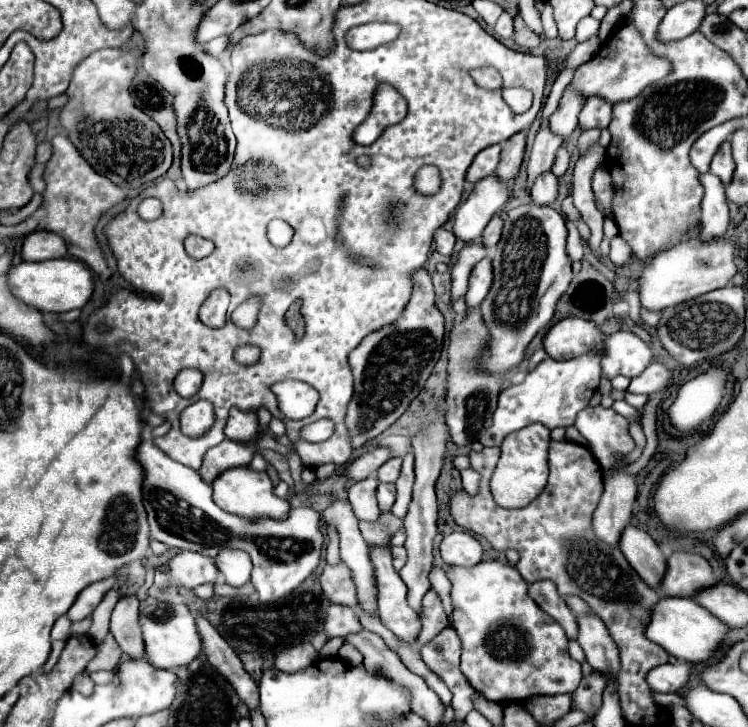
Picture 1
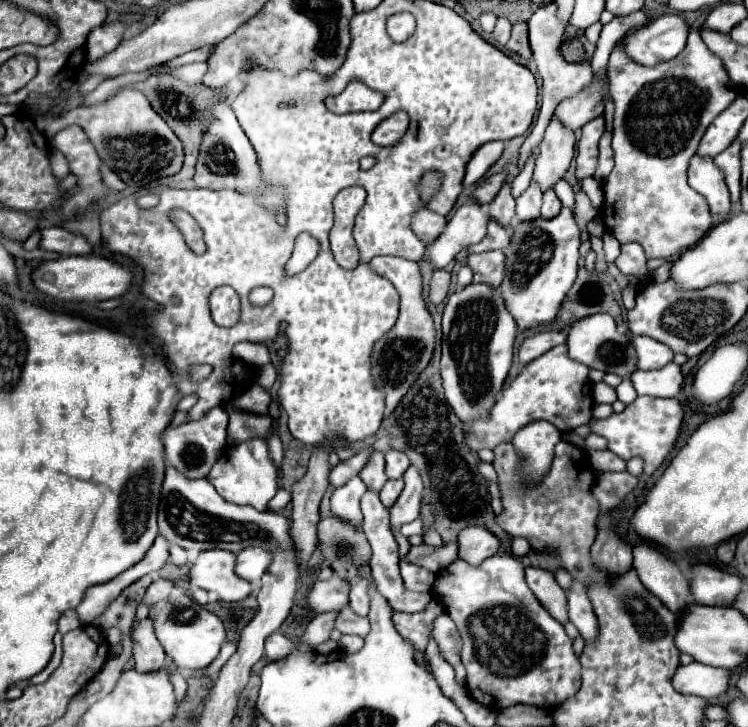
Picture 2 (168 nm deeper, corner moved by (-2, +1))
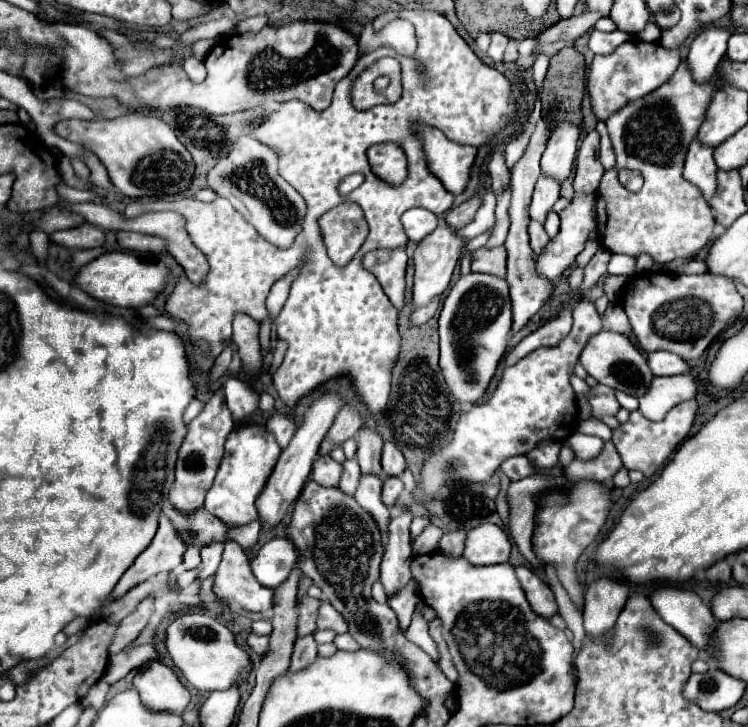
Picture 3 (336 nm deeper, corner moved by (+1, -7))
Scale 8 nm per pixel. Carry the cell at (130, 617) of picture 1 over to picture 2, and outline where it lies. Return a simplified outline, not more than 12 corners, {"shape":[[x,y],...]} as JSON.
{"shape":[[152,620],[136,626],[134,668],[142,674],[160,670],[164,648],[154,634]]}

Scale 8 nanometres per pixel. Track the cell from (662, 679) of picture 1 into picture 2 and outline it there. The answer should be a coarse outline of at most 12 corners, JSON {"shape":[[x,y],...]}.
{"shape":[[700,662],[680,666],[672,678],[680,694],[718,698],[730,670]]}

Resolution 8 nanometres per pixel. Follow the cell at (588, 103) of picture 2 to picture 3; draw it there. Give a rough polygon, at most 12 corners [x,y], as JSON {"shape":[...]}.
{"shape":[[559,122],[541,158],[557,180],[571,172],[579,126]]}

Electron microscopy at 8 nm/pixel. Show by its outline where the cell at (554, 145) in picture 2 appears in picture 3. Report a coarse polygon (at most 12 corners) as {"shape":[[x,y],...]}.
{"shape":[[541,174],[531,200],[531,218],[545,222],[561,182]]}

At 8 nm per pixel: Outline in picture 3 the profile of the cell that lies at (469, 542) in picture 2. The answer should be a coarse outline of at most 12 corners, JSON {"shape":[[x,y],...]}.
{"shape":[[495,524],[467,532],[469,564],[509,560],[509,534]]}

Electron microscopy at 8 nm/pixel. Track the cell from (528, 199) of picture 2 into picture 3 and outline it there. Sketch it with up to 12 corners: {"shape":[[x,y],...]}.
{"shape":[[529,222],[531,248],[537,254],[549,242],[541,222]]}

